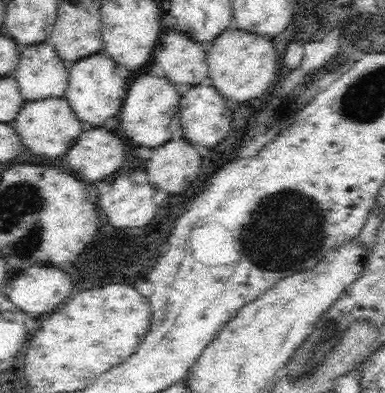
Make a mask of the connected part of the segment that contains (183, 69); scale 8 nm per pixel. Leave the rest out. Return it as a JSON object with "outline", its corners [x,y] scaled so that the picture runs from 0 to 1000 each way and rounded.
{"outline":[[[442,66],[426,71],[410,99],[410,137],[400,148],[416,158],[426,183],[470,224],[525,209],[543,209],[538,137],[494,84]]]}

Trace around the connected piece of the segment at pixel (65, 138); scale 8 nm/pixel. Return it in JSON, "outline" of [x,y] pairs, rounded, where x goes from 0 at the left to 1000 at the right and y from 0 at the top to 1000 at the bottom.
{"outline":[[[117,244],[65,254],[31,308],[57,361],[88,394],[104,399],[166,397],[221,323],[218,310],[169,244]]]}

